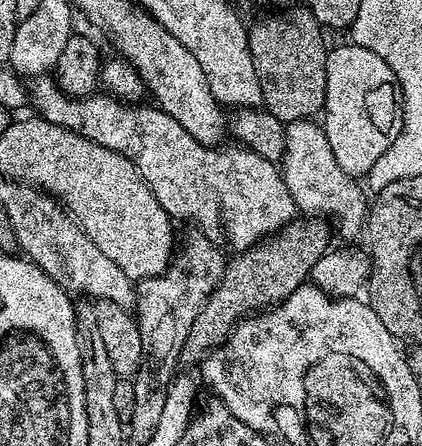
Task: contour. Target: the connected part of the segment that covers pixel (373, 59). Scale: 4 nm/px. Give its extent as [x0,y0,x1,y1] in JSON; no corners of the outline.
[322,42,404,177]

